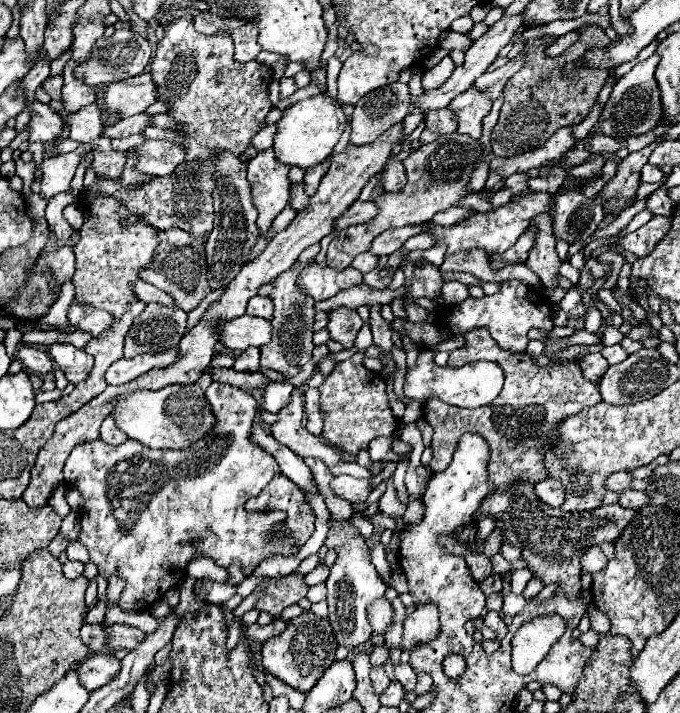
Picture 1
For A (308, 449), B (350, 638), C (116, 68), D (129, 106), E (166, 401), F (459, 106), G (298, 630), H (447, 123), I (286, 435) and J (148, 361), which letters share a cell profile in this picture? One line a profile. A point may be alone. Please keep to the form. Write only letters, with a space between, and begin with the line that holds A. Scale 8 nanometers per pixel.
A I
B
C
D
E
F
G
H
J

